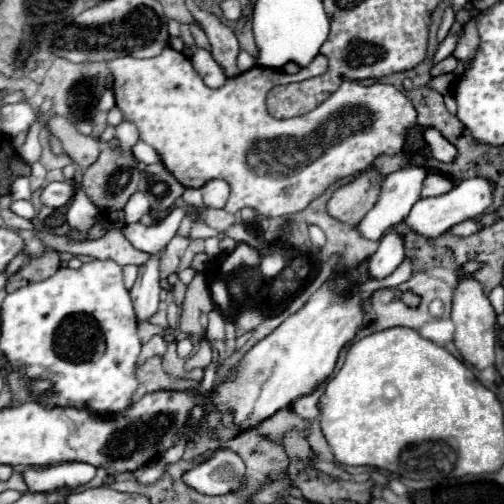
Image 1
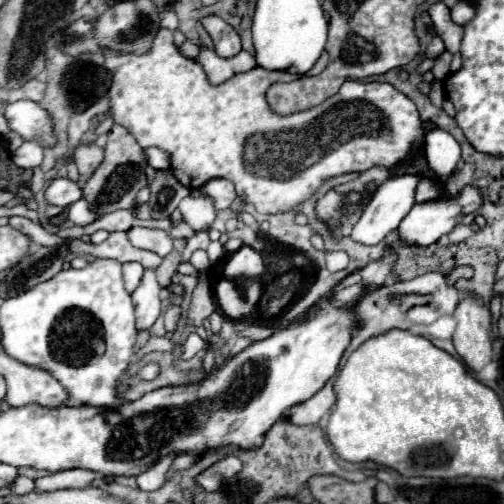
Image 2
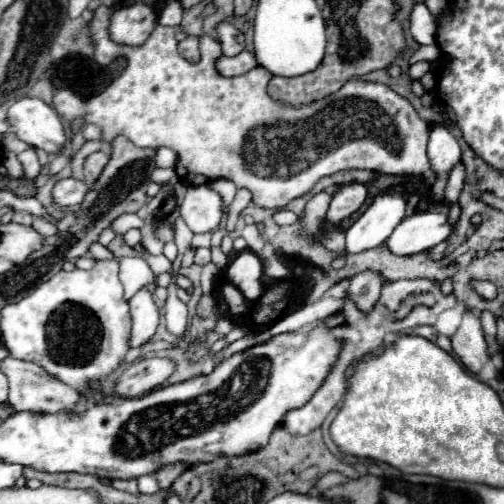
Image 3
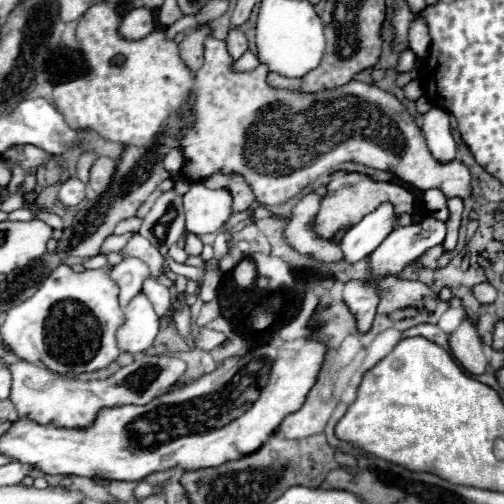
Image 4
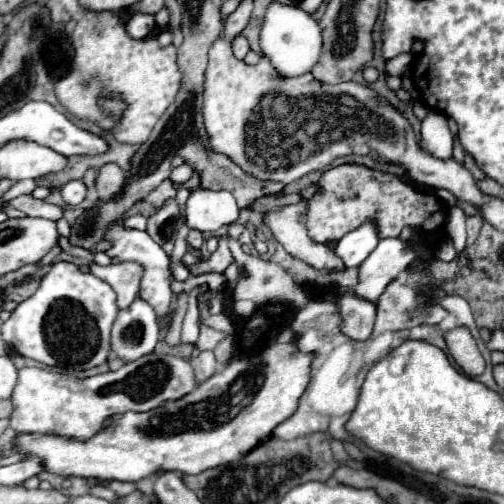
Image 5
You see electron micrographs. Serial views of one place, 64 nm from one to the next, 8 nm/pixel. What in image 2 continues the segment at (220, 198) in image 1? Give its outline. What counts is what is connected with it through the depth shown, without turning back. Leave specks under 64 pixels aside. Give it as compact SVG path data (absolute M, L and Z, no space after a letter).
M210 180L202 186L202 190L214 198L216 210L226 210L236 198L236 188L230 180Z

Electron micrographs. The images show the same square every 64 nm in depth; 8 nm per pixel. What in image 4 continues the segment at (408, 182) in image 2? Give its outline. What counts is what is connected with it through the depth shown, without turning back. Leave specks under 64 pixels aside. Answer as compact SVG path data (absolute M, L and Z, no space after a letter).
M382 204L376 212L370 212L360 220L360 224L352 226L344 236L342 236L342 254L348 264L356 264L362 258L370 256L382 240L396 228L396 218L394 218L394 208L390 204Z

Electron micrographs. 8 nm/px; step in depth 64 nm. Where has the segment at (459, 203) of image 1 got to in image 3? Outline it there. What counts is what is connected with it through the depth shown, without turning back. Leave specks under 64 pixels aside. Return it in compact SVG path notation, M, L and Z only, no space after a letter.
M416 212L402 220L392 236L384 242L394 256L414 256L434 248L450 236L450 226L446 222L446 212Z

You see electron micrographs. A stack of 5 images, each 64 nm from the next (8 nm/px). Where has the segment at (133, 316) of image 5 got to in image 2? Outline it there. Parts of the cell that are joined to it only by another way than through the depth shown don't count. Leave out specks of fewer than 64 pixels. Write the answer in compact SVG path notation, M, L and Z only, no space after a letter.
M146 270L144 278L140 282L140 286L134 290L132 294L132 304L136 310L136 330L150 330L156 322L156 318L160 316L162 304L158 298L160 286L156 282L156 274L154 270Z

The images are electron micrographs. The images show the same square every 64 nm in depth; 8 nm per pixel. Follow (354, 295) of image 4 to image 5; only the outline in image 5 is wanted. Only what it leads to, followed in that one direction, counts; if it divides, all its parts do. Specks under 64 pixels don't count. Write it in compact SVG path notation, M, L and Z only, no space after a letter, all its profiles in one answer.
M352 290L340 298L340 328L356 344L370 338L376 318L376 306L370 300L360 300Z

